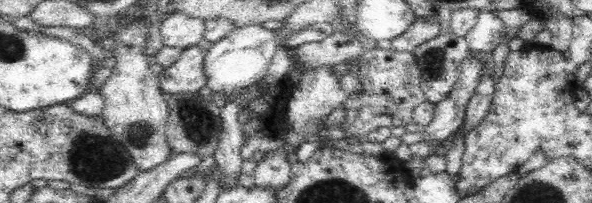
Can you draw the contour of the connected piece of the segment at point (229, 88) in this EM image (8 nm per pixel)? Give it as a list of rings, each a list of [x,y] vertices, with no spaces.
[[[263,25],[236,27],[231,34],[212,45],[204,57],[206,92],[223,93],[226,99],[239,99],[245,87],[259,83],[271,65],[278,49],[275,31]]]

